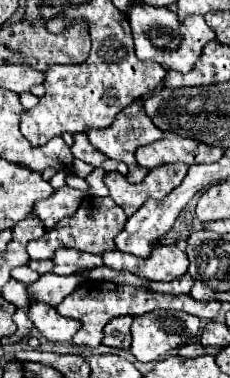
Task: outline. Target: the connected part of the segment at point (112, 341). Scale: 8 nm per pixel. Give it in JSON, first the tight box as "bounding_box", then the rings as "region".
{"bounding_box":[102,317,132,349],"region":[[[132,317],[112,319],[112,321],[106,325],[102,343],[108,345],[108,347],[128,349],[130,343],[132,343],[132,337],[130,337],[130,325],[132,325]]]}

